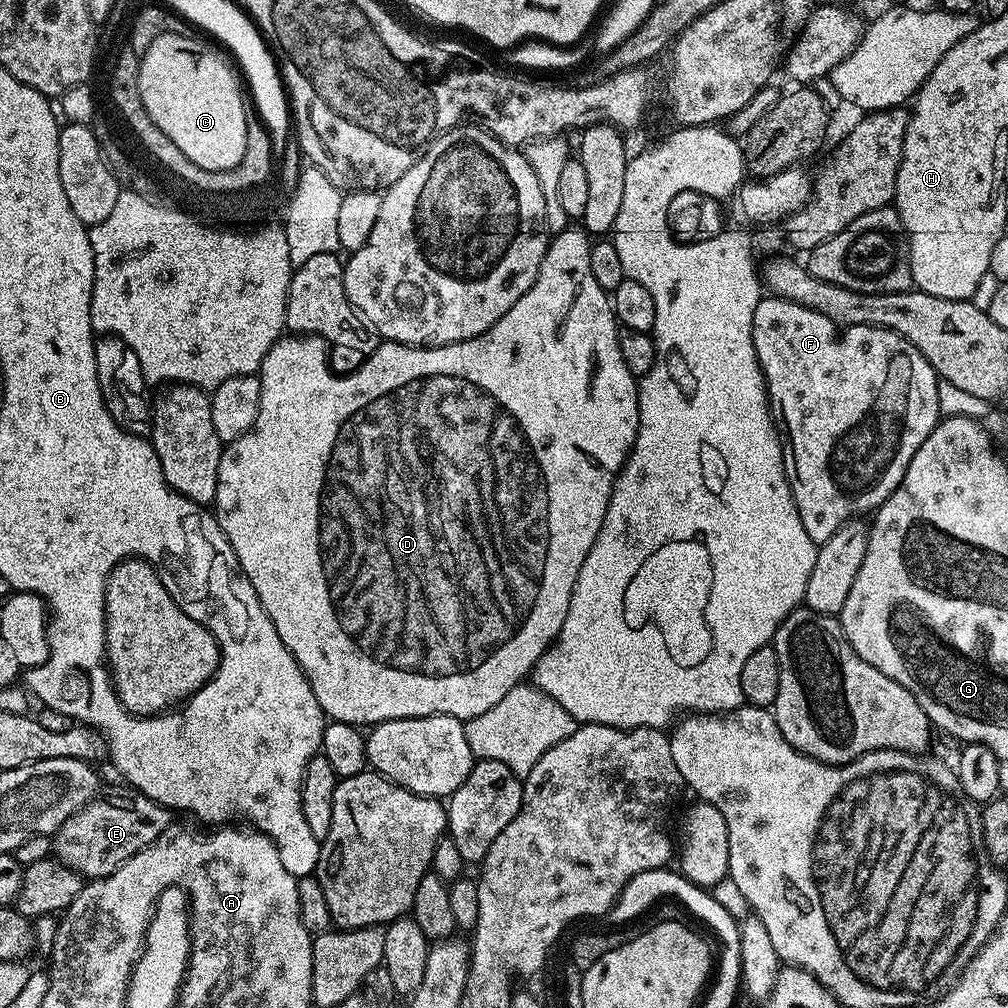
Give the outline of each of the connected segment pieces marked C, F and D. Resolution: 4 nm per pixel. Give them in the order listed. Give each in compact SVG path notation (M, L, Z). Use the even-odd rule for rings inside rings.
M163 32L139 57L138 90L146 114L158 130L182 150L195 166L208 171L228 171L242 162L246 149L246 114L242 110L242 84L237 73L228 69L228 64L216 52L211 52L192 34L174 34Z
M769 295L758 302L758 306L754 310L752 337L760 369L764 371L764 384L768 388L768 403L772 419L776 422L780 439L784 445L784 469L788 475L788 485L792 491L792 497L798 506L798 518L802 518L802 526L806 526L806 534L810 534L810 538L819 546L826 543L845 522L863 517L865 515L863 512L875 513L876 509L886 502L886 498L890 498L890 494L894 494L894 490L906 474L906 466L910 466L910 458L914 458L918 446L922 446L922 442L926 442L928 435L935 430L942 419L938 404L940 380L930 366L930 362L926 362L924 355L898 333L874 326L841 327L830 318L826 318L806 306L798 306L794 302L782 300L778 296Z
M569 226L555 233L549 239L548 249L542 258L542 266L538 270L538 279L510 310L490 330L481 336L463 340L457 344L447 344L441 348L411 348L408 344L393 344L391 342L377 343L373 352L367 353L364 360L349 376L335 376L328 369L328 356L324 353L325 341L319 336L303 334L284 334L270 346L266 358L259 370L260 377L260 409L254 426L248 432L252 440L276 440L280 432L308 432L304 436L304 456L308 456L308 464L223 464L218 462L218 490L214 501L214 515L220 524L222 534L230 542L236 560L240 564L240 571L251 582L270 622L274 622L274 630L278 630L278 638L294 654L298 666L306 674L310 682L310 690L314 690L314 698L318 698L318 706L322 706L325 717L329 721L337 720L343 724L357 726L371 726L381 724L387 720L401 720L415 716L453 716L465 722L472 720L478 714L486 714L490 706L495 706L501 698L506 698L515 684L521 683L531 673L542 653L551 646L556 639L558 630L562 630L562 622L566 622L566 610L570 606L570 594L574 590L574 582L578 582L578 570L582 570L582 562L586 562L586 554L590 554L590 546L594 546L594 538L598 538L598 530L606 518L606 506L610 506L612 487L616 485L616 476L622 470L628 452L634 446L634 438L638 434L638 380L633 376L630 366L626 366L626 358L622 358L620 349L620 328L616 323L616 316L612 312L612 301L609 293L598 286L594 273L590 271L590 243L589 233L579 227Z

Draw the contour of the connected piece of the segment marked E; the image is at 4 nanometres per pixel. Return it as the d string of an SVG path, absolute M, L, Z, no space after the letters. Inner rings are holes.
M131 795L116 796L113 800L97 798L82 806L54 833L55 859L88 880L97 880L114 874L122 862L134 858L138 850L150 846L167 828L173 827L171 808L155 804L148 796Z

